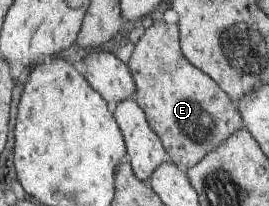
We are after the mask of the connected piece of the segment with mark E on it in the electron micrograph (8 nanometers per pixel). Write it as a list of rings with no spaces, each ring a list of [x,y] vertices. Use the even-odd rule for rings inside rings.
[[[162,19],[155,21],[145,29],[128,65],[137,84],[135,100],[145,110],[150,126],[162,139],[171,160],[180,168],[188,170],[188,168],[196,166],[207,154],[220,146],[228,136],[243,127],[236,103],[229,99],[229,96],[209,74],[206,74],[201,68],[196,68],[184,56],[181,47],[181,30],[178,24],[166,23]]]

